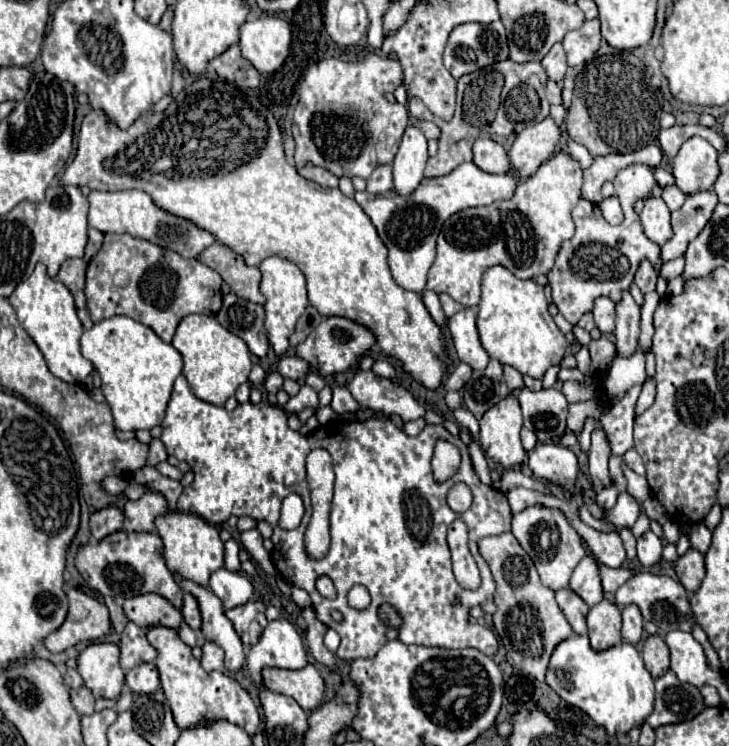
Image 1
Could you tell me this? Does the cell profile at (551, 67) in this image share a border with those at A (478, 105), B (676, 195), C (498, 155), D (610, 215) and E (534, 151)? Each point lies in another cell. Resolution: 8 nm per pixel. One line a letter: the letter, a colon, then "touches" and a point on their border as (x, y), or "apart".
A: touches (544, 70)
B: apart
C: apart
D: apart
E: apart

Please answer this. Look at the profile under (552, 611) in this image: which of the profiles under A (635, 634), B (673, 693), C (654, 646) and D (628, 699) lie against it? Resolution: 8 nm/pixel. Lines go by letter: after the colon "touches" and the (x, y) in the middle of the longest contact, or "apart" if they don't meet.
A: apart
B: apart
C: apart
D: touches (552, 652)

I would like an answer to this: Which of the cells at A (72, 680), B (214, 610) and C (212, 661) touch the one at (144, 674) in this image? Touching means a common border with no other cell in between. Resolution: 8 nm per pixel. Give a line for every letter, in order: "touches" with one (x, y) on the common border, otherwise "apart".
A: apart
B: apart
C: apart

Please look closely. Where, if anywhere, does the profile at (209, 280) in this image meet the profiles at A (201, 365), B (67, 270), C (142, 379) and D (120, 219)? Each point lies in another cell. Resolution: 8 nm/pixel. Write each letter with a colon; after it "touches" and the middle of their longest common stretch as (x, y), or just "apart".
A: touches (188, 315)
B: touches (85, 285)
C: touches (139, 322)
D: touches (152, 243)

